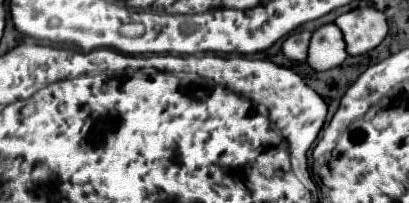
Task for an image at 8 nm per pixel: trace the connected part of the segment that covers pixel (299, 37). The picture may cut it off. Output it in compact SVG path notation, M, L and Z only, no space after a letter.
M297 31L293 35L289 35L283 45L281 51L287 59L291 61L307 61L307 47L309 47L309 39L311 33L309 31Z

